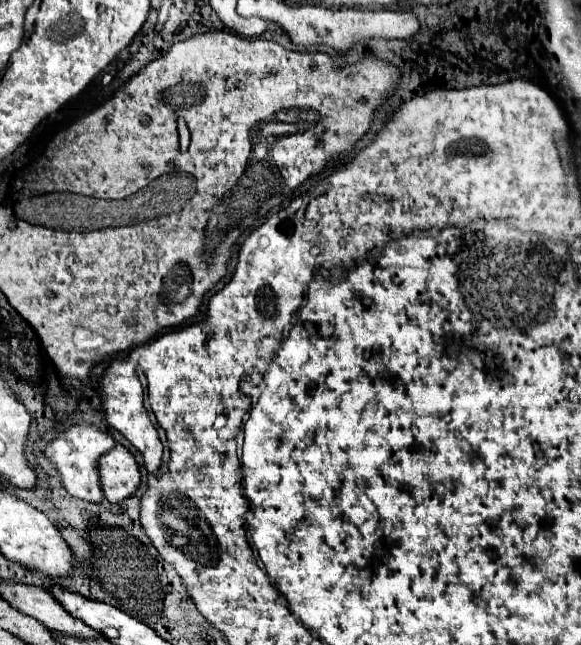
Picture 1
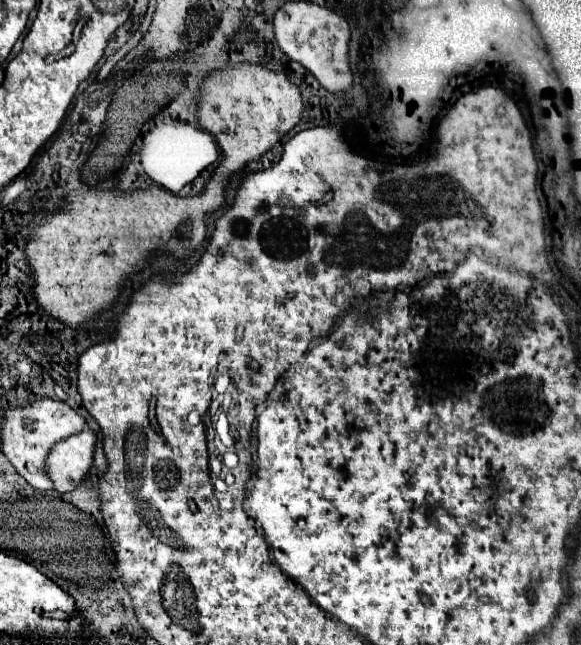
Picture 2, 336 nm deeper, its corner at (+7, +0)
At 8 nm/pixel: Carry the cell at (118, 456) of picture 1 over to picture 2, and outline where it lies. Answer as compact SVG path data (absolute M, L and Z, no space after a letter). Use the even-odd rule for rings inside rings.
M84 429L58 441L46 457L46 475L56 491L72 491L88 473L94 457L96 435Z

